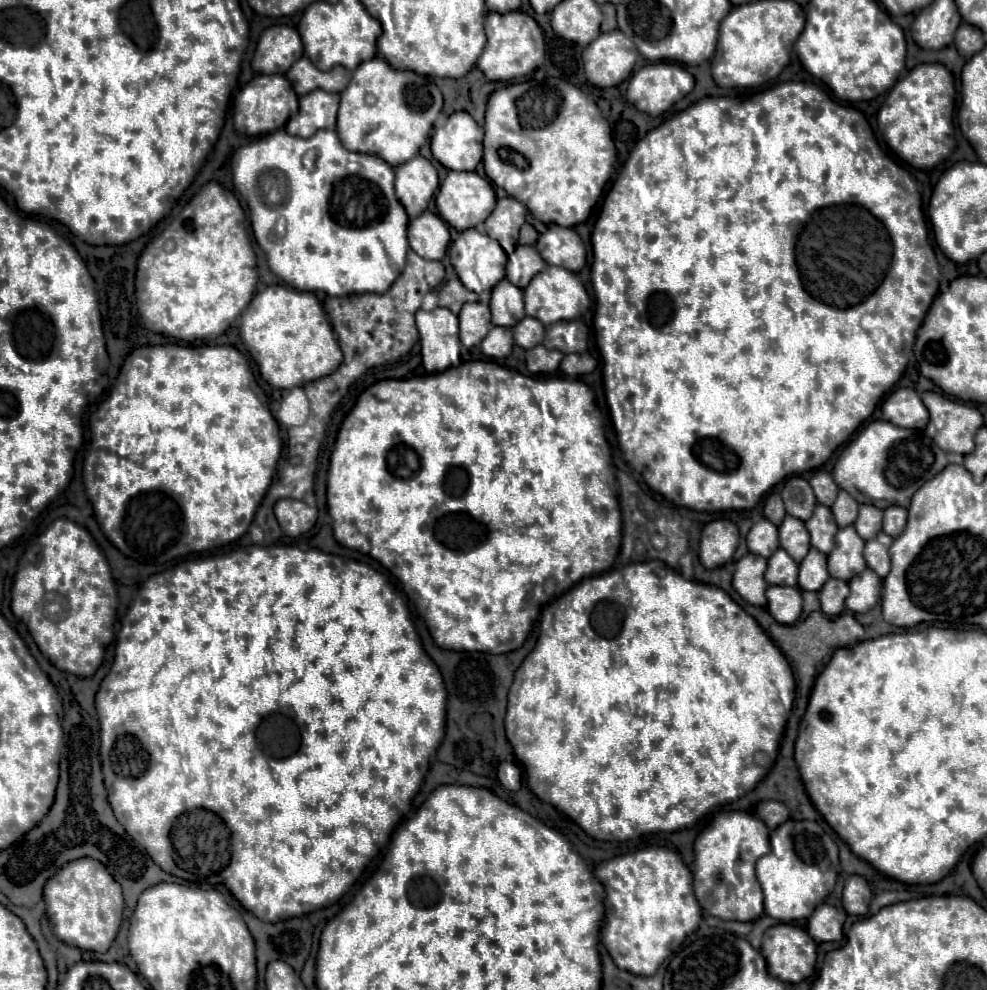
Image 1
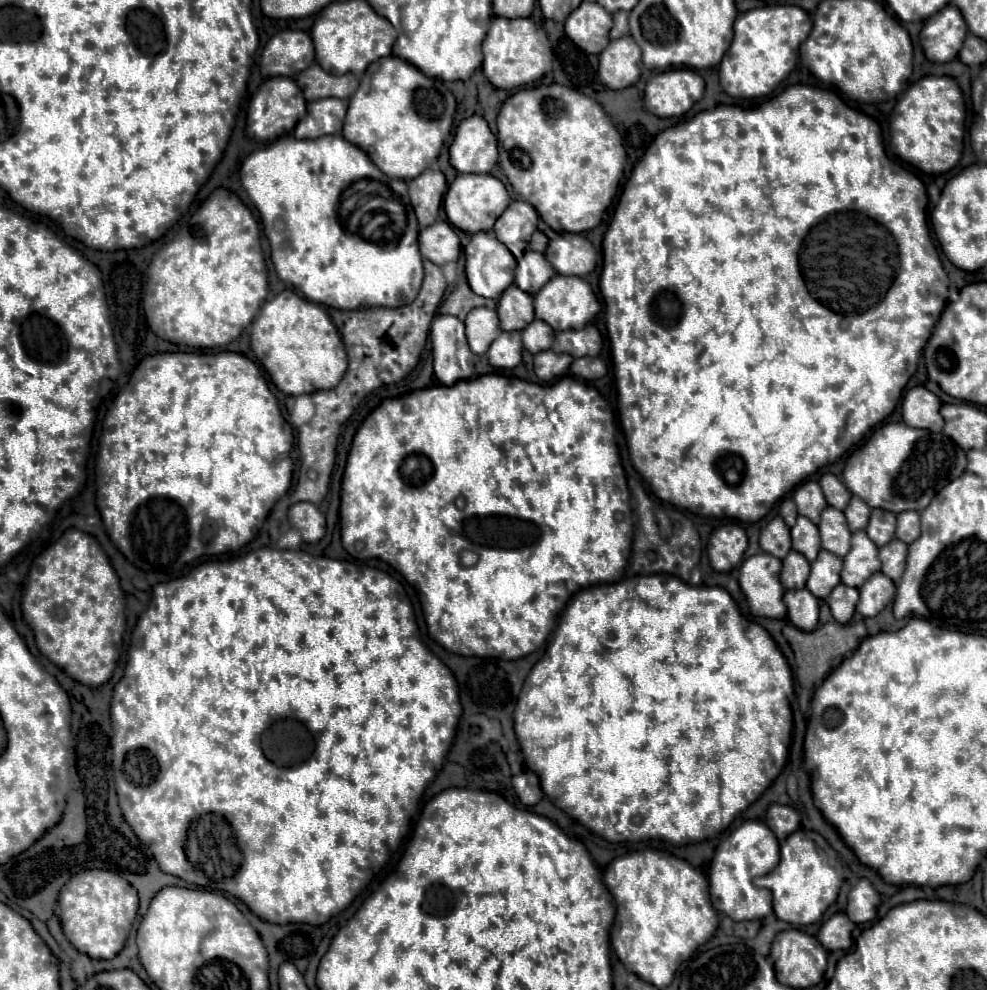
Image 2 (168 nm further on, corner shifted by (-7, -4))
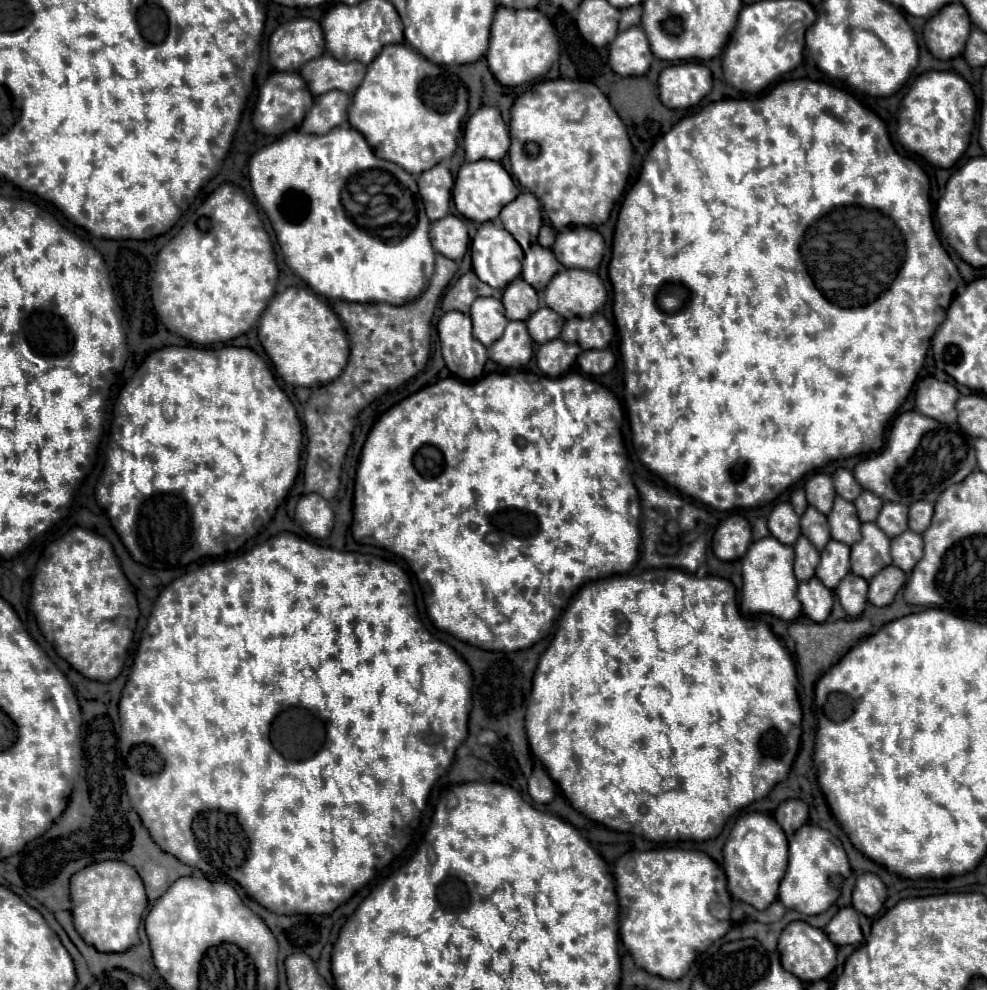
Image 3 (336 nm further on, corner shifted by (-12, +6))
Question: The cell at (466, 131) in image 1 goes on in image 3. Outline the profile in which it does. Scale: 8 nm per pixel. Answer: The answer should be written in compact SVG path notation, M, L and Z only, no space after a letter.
M480 107L464 125L466 161L500 161L510 147L508 127L496 107Z

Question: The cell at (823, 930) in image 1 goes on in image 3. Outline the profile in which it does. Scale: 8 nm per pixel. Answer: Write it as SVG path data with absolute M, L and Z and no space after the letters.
M854 907L840 909L830 923L824 927L824 933L836 945L856 945L862 941L862 931L858 923L858 913Z

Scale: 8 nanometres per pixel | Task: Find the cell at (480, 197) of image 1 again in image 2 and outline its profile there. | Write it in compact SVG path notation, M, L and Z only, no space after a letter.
M457 175L455 181L449 185L449 191L445 195L445 213L449 217L449 223L465 233L479 233L479 231L491 231L497 217L507 209L511 203L511 197L505 189L505 185L493 177L493 175Z

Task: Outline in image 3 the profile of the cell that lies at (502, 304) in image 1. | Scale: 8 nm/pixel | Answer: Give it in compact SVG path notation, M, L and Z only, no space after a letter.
M518 277L504 289L502 304L508 319L526 321L538 309L538 293L534 287L524 283L522 277Z

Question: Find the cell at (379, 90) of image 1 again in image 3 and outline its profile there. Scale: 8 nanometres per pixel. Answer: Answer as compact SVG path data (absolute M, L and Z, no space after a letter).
M388 45L368 65L366 75L354 93L352 105L349 106L348 121L368 139L368 145L372 147L372 151L376 151L376 155L380 155L380 159L388 159L404 167L404 171L418 175L420 171L428 171L428 167L434 167L440 159L454 153L466 113L468 91L454 71L430 63L428 59L424 59L424 55L408 45Z

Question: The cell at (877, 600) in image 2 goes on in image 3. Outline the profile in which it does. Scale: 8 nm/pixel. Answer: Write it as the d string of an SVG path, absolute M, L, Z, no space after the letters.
M888 565L880 569L870 581L868 581L868 601L876 607L884 607L892 603L896 591L906 583L904 571L900 571L894 565Z

